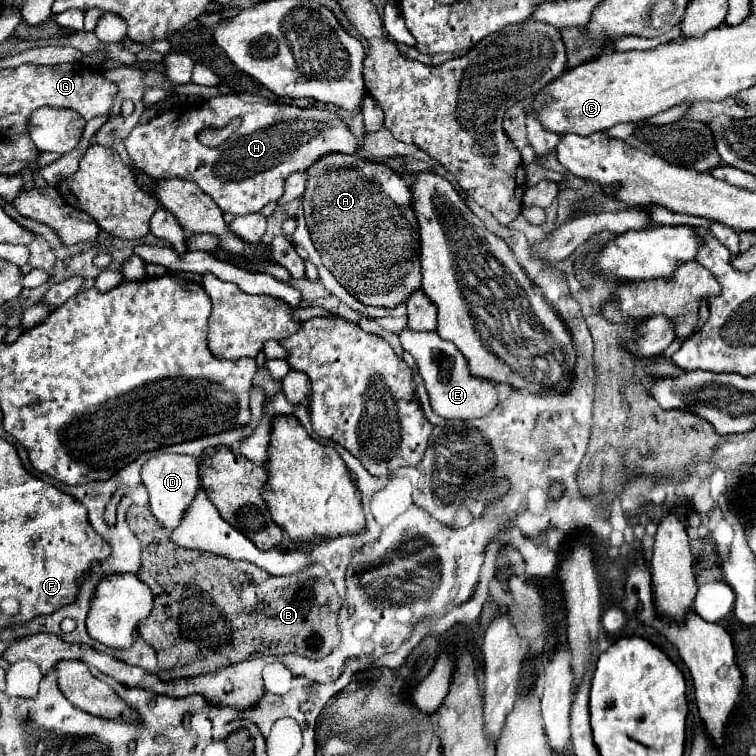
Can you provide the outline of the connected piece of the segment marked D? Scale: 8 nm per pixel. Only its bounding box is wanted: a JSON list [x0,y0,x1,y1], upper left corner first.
[141,453,201,531]

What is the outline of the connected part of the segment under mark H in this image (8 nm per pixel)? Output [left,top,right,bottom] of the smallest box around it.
[125,95,357,215]

